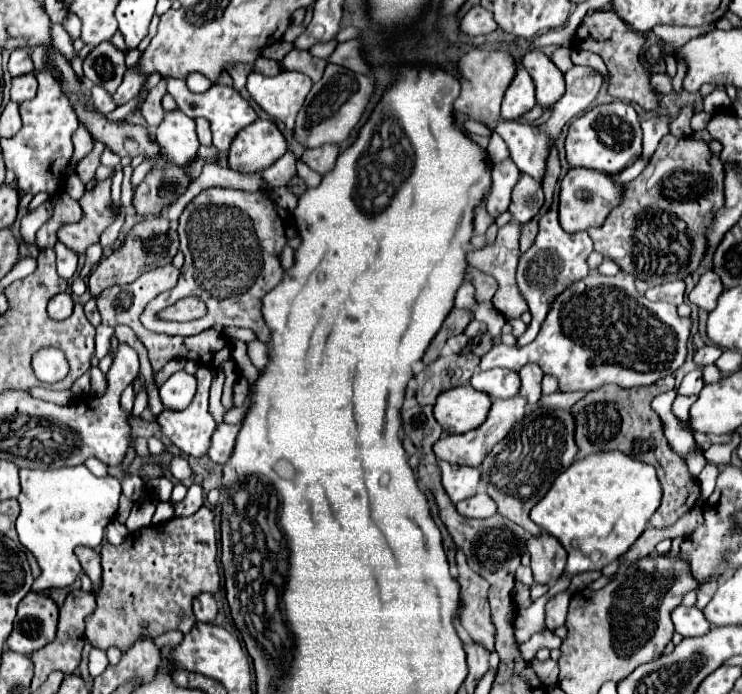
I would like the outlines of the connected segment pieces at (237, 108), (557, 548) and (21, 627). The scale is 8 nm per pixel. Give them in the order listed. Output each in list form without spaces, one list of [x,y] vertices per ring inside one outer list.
[[[168,79],[168,93],[176,99],[180,111],[192,119],[196,117],[204,117],[212,123],[212,139],[214,139],[214,147],[218,151],[228,151],[232,139],[236,137],[238,131],[242,131],[246,125],[254,123],[256,111],[248,105],[246,99],[242,99],[242,95],[234,89],[234,87],[226,87],[226,85],[214,85],[212,89],[208,89],[206,93],[192,93],[186,87],[186,81],[182,79]]]
[[[542,531],[528,539],[528,553],[532,557],[532,573],[536,583],[554,583],[566,567],[566,551],[554,535]]]
[[[30,593],[18,605],[14,631],[8,637],[8,647],[16,653],[30,655],[48,645],[56,635],[58,605],[52,597]]]

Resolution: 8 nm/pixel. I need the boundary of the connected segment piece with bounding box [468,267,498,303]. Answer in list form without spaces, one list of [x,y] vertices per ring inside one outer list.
[[[470,267],[470,271],[468,271],[468,275],[474,277],[474,287],[476,287],[476,295],[474,295],[474,297],[476,297],[476,301],[478,301],[478,303],[492,301],[494,293],[496,293],[496,289],[498,289],[498,281],[496,281],[494,277],[490,277],[490,275],[484,275],[484,273],[472,269],[472,267]]]

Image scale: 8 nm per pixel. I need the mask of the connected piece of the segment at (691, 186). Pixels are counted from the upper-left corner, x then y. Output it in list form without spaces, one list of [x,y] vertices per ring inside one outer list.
[[[668,133],[662,137],[650,165],[640,173],[640,177],[628,183],[628,191],[618,209],[610,213],[602,227],[590,229],[588,235],[594,241],[594,251],[602,253],[604,259],[618,263],[624,273],[630,273],[648,285],[660,285],[670,279],[686,279],[698,269],[706,253],[704,231],[720,207],[722,205],[716,205],[714,193],[714,155],[708,145],[702,139],[674,137]]]

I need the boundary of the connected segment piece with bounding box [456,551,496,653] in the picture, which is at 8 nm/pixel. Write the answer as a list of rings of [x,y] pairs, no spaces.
[[[458,551],[456,555],[456,563],[458,563],[458,583],[462,587],[462,601],[464,601],[464,607],[460,611],[460,621],[464,629],[470,633],[472,641],[492,653],[496,627],[492,623],[488,605],[490,585],[468,567],[462,551]]]

